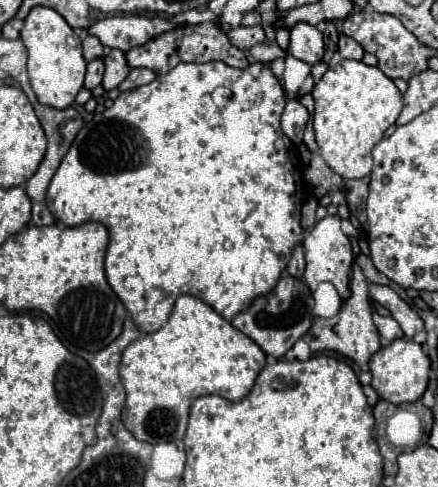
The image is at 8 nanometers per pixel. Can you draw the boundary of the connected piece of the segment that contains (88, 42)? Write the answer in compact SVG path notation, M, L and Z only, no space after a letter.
M86 36L86 38L82 40L82 48L84 48L84 58L86 58L86 62L90 62L90 60L94 60L94 58L100 58L100 56L102 56L102 50L104 50L104 46L100 44L100 40L98 40L96 36Z

